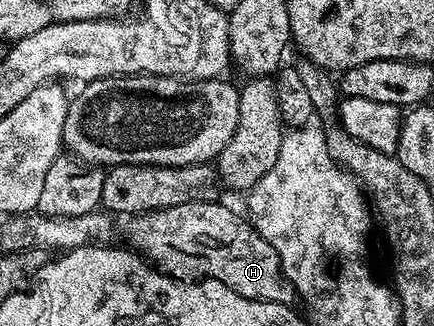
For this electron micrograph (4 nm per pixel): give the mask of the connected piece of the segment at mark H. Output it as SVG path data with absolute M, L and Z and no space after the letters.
M196 201L136 214L128 220L126 242L161 272L178 280L217 280L252 301L294 306L296 289L286 282L278 252L242 214L221 204Z

